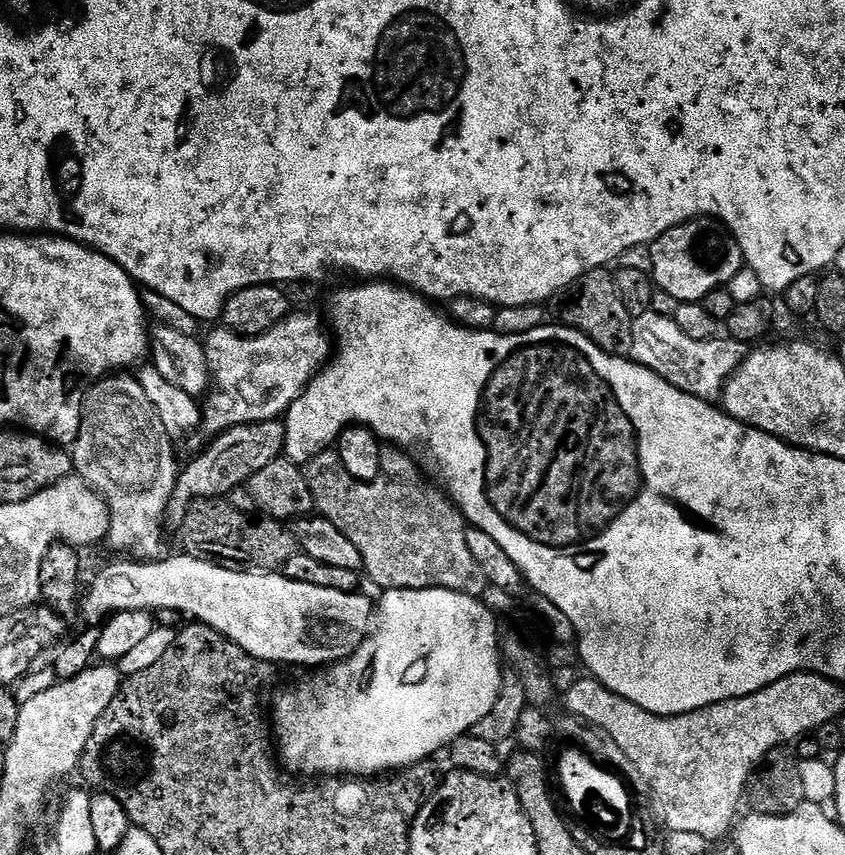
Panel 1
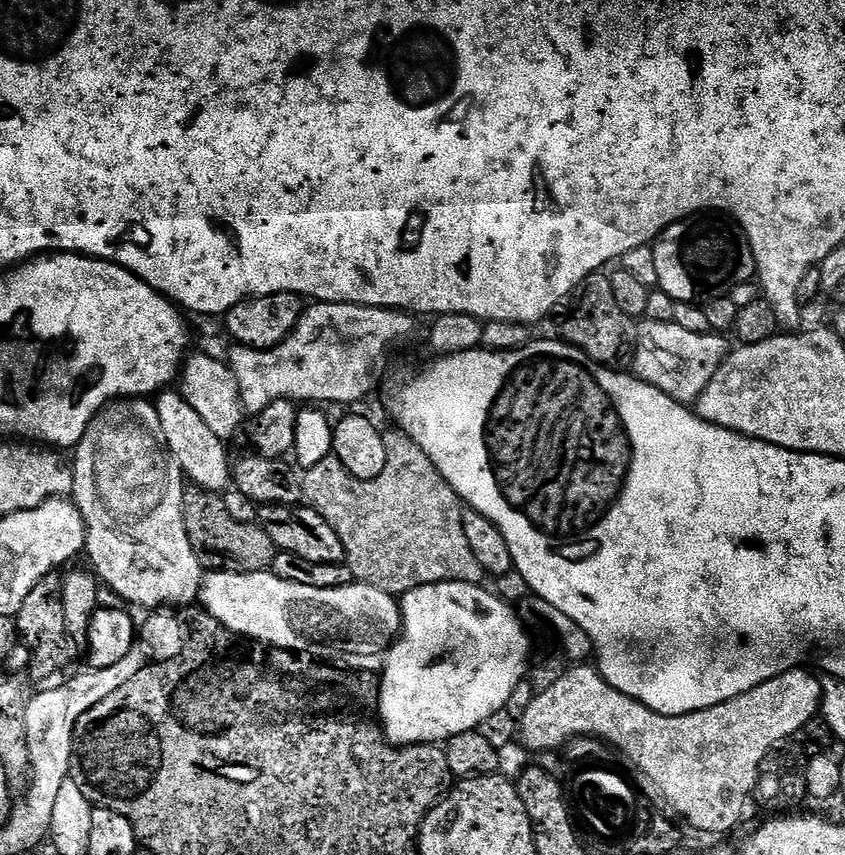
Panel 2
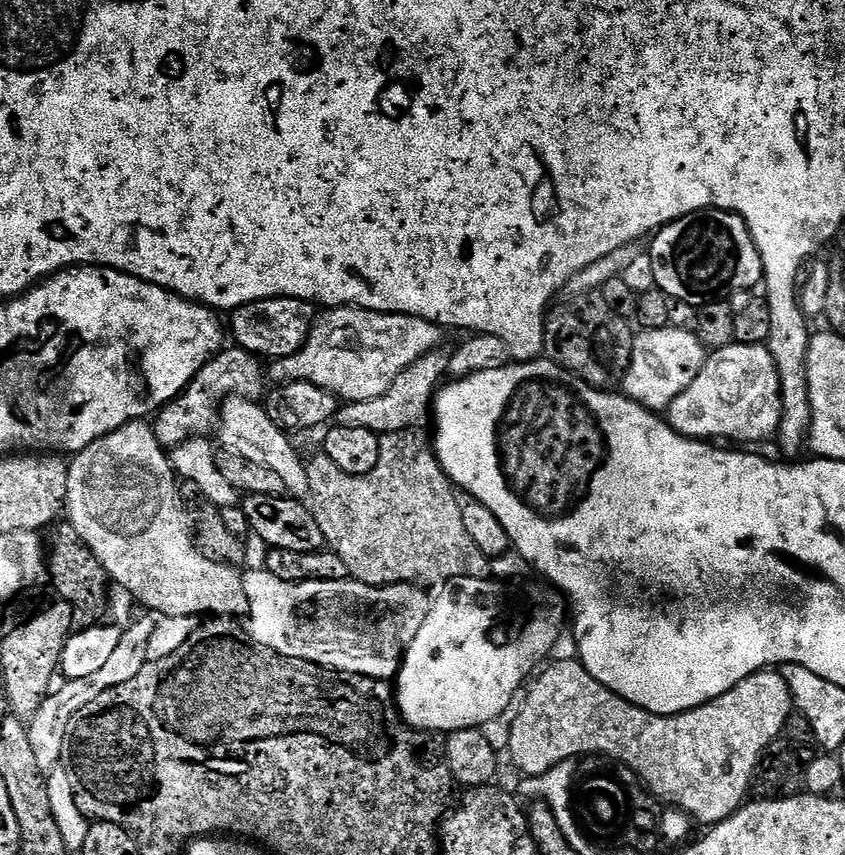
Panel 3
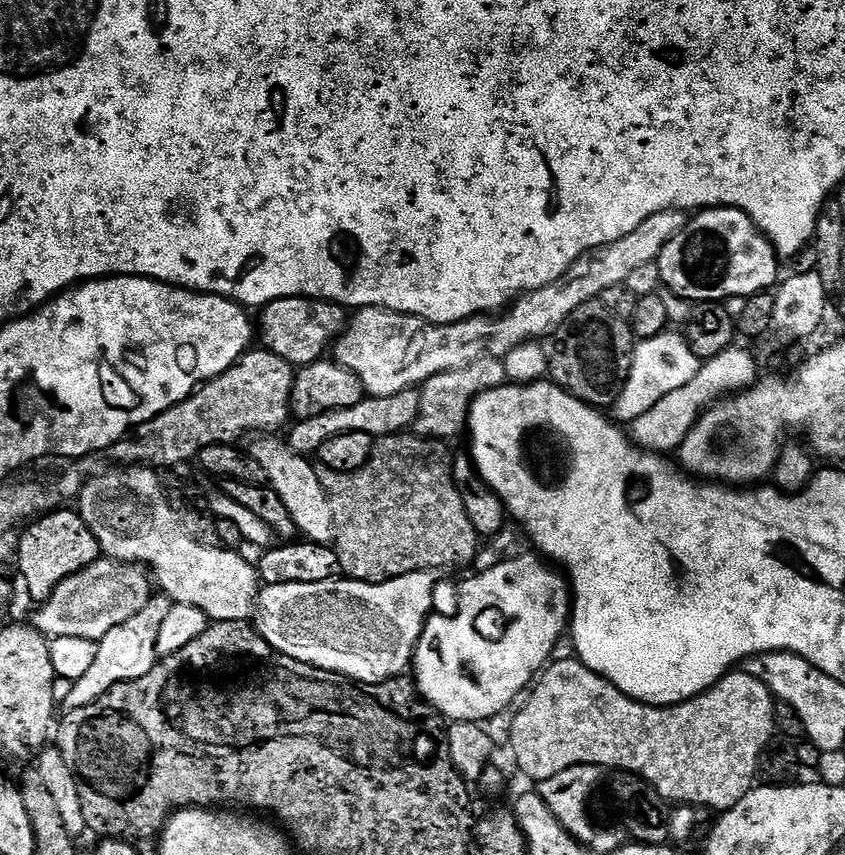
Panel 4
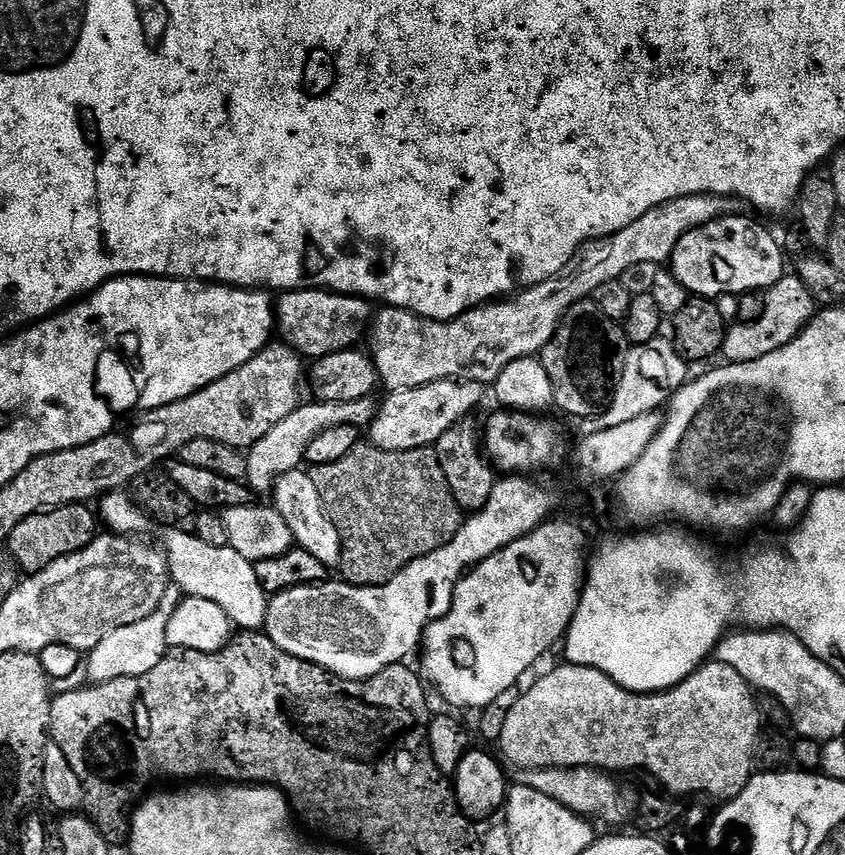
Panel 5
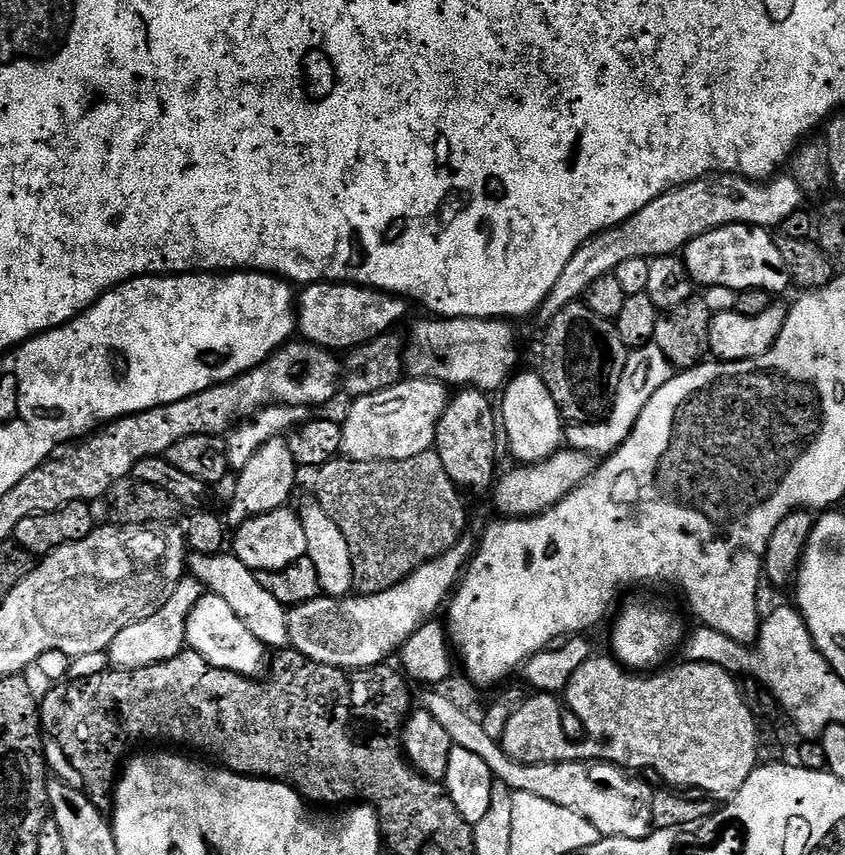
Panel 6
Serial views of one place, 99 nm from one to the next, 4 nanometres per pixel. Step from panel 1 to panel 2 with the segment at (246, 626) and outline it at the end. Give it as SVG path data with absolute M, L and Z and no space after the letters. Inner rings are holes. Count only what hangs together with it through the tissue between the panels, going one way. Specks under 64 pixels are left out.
M271 570L266 572L217 572L209 571L205 575L204 582L200 586L199 603L204 603L203 611L209 616L213 616L222 627L231 630L235 636L247 638L260 646L268 648L283 648L286 652L294 652L305 658L327 662L333 666L343 666L348 670L364 670L372 664L372 660L379 661L387 653L388 649L396 643L402 631L402 617L400 615L400 605L397 597L386 594L382 590L374 590L374 586L353 582L343 584L340 588L319 588L318 586L298 586L298 582L282 582Z

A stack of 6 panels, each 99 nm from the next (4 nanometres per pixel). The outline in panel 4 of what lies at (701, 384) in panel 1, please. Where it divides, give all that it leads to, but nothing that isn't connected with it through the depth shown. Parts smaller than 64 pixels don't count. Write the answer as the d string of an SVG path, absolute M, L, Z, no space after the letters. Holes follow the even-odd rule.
M666 330L661 336L649 340L641 340L632 349L632 365L628 377L624 379L624 386L620 390L620 397L614 405L615 419L620 422L631 422L638 419L650 406L662 402L666 394L674 394L674 390L686 386L690 378L698 374L700 359L690 350L683 335ZM625 420L625 421L624 421Z

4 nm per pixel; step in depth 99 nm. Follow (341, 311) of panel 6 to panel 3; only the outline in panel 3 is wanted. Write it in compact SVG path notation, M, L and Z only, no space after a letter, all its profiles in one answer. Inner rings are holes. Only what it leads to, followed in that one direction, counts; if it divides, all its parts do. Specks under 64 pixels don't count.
M275 296L269 300L250 302L240 308L231 309L232 332L230 328L230 336L231 339L232 336L236 339L233 340L235 347L245 348L257 358L266 356L265 359L270 362L281 360L290 354L298 354L298 350L302 350L317 315L317 305L289 296Z

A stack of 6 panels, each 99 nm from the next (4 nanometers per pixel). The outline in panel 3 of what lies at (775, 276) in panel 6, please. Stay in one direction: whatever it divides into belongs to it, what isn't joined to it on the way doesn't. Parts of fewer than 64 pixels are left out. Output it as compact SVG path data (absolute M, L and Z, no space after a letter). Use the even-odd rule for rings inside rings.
M704 208L700 212L678 218L673 224L665 224L659 232L651 237L650 243L652 243L650 255L654 262L654 282L657 288L661 288L672 300L681 300L682 302L690 302L699 306L717 298L731 297L733 292L752 292L756 290L756 287L758 289L761 287L764 278L764 267L762 266L762 258L758 254L758 246L754 242L752 231L748 228L748 223L734 212L723 212L721 208Z

